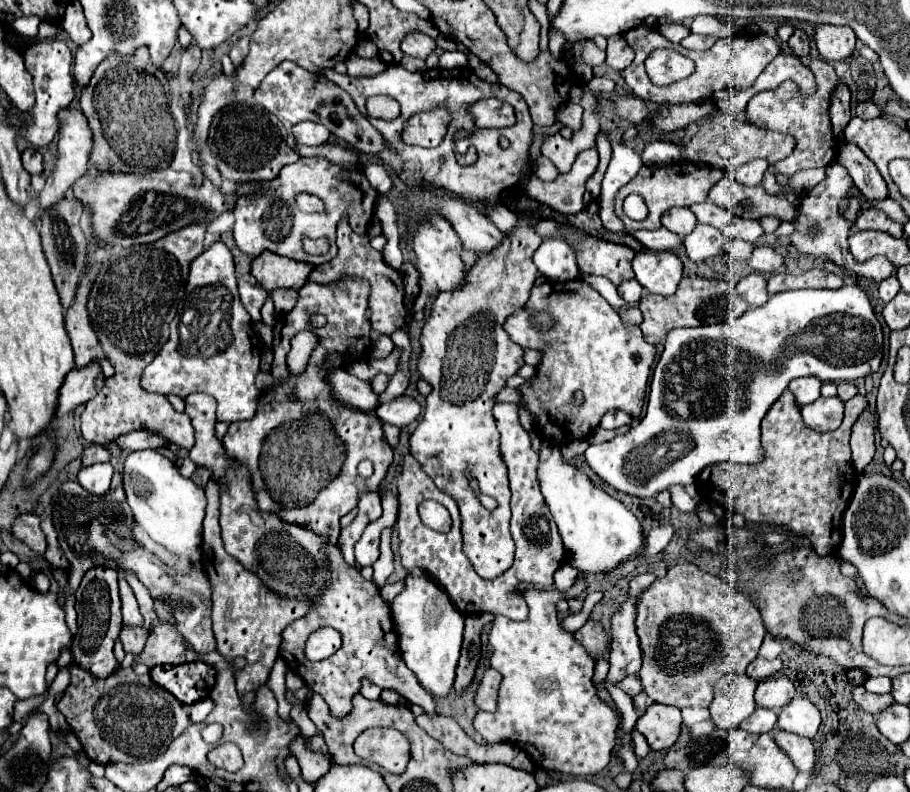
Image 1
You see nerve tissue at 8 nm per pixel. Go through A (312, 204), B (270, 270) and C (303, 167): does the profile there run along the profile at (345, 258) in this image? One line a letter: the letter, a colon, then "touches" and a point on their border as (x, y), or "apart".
A: apart
B: touches (309, 273)
C: touches (352, 227)

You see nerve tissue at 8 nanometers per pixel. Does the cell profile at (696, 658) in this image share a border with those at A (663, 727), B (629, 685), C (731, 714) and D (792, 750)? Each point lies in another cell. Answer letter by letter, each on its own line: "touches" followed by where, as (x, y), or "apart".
A: touches (666, 704)
B: touches (640, 682)
C: touches (720, 677)
D: apart

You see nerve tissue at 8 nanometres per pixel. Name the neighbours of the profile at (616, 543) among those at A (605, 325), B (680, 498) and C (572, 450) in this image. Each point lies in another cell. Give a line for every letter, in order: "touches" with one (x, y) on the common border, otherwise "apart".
A: touches (550, 441)
B: apart
C: touches (562, 454)

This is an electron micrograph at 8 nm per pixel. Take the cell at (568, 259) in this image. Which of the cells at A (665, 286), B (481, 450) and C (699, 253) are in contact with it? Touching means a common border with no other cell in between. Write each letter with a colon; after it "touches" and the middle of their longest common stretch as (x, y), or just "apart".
A: apart
B: touches (533, 260)
C: apart

